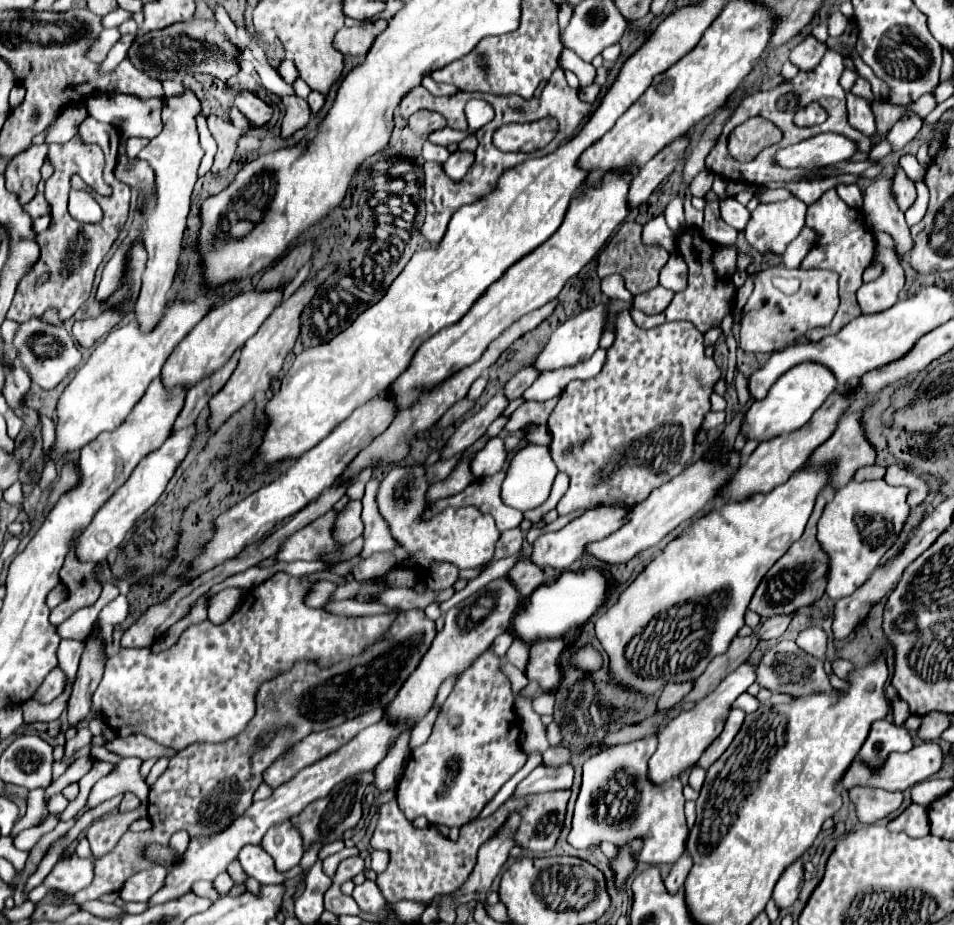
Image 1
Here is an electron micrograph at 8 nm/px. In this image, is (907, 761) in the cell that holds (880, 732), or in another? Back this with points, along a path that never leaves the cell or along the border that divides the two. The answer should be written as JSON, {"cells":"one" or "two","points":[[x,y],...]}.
{"cells":"two","points":[[860,756],[864,762],[882,765],[885,762],[885,759],[889,757],[891,753],[907,752],[908,750],[911,750],[913,746]]}

